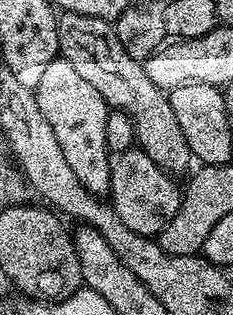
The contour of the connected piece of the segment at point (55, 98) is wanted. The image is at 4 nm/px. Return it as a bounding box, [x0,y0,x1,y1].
[32,57,112,196]

